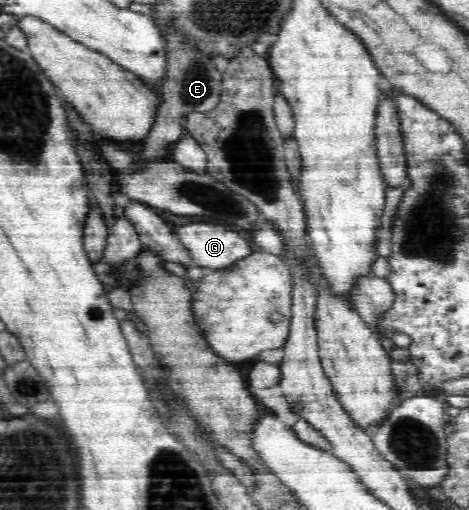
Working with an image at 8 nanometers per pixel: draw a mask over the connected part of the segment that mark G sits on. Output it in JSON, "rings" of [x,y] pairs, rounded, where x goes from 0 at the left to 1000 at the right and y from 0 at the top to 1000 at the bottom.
{"rings":[[[399,437],[382,445],[377,463],[414,520],[431,527],[486,525],[546,490],[527,461],[446,437]]]}

